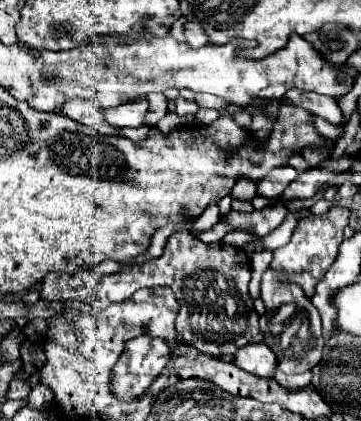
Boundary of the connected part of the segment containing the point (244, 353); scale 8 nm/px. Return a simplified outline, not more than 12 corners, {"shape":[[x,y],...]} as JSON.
{"shape":[[263,342],[233,354],[237,368],[263,378],[277,368],[275,354]]}

